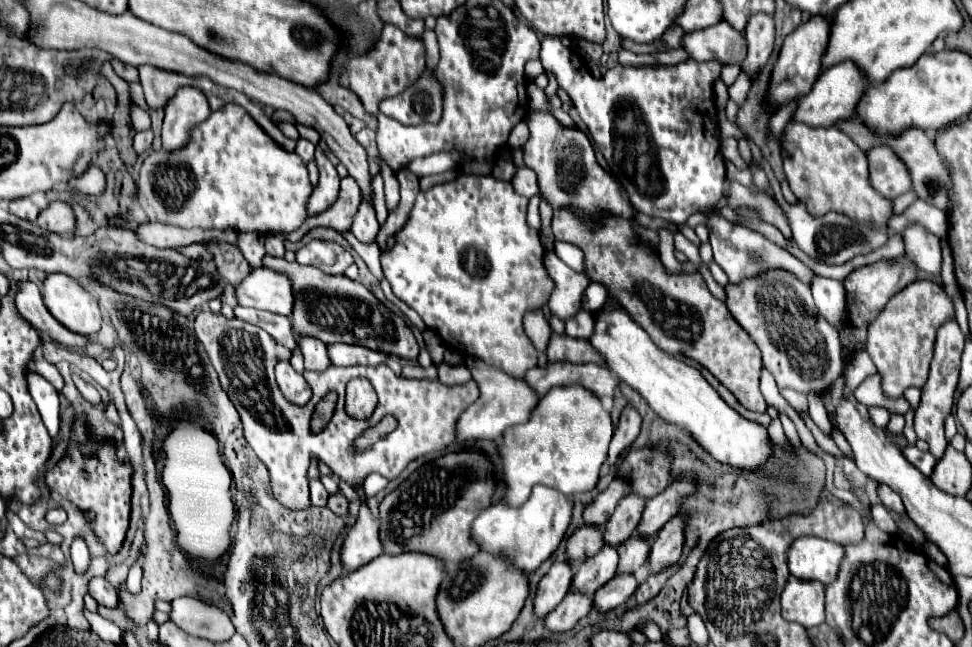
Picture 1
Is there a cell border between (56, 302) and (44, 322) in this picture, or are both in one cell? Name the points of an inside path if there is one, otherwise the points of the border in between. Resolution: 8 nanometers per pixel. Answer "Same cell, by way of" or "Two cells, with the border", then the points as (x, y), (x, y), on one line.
Two cells, with the border (41, 287), (43, 304), (44, 307), (47, 307), (49, 314), (63, 324), (68, 331), (82, 337), (88, 337)

